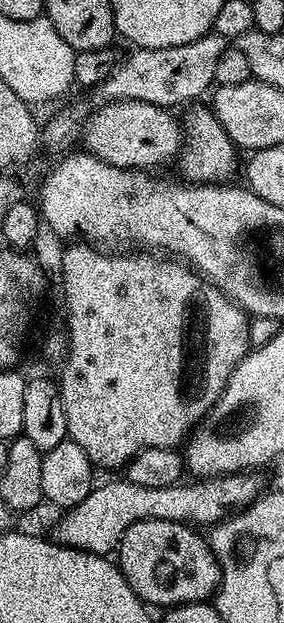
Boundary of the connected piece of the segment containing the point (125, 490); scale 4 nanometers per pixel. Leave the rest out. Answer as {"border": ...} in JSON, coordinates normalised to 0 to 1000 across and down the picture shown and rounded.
{"border":[[[887,756],[820,758],[810,764],[694,767],[680,777],[627,774],[602,780],[489,780],[475,774],[415,767],[373,777],[345,775],[278,806],[278,812],[239,817],[229,828],[187,848],[183,865],[232,880],[275,880],[327,886],[338,892],[380,894],[384,884],[426,872],[433,857],[493,835],[616,835],[669,844],[746,844],[792,835],[827,822],[877,814],[923,795],[915,762]]]}

